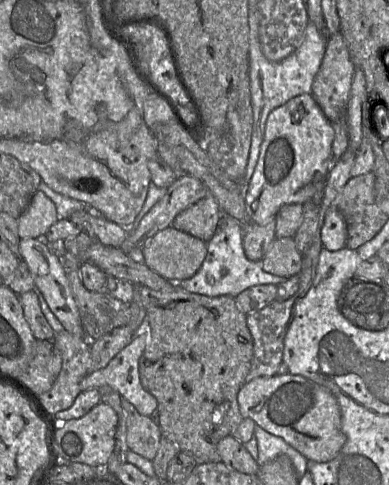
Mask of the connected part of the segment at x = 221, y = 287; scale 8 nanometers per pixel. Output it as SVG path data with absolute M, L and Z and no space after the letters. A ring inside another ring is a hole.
M222 214L220 225L207 242L207 254L198 272L190 279L176 282L182 289L208 297L237 297L249 287L262 284L279 285L287 278L276 276L264 271L262 261L251 261L247 258L243 238L245 227L236 219Z

